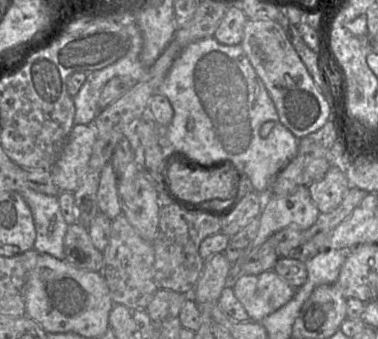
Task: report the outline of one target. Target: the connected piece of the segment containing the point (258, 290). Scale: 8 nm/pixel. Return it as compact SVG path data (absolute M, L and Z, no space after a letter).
M273 270L258 275L240 275L228 285L246 309L249 321L261 322L286 305L295 295L294 288Z

